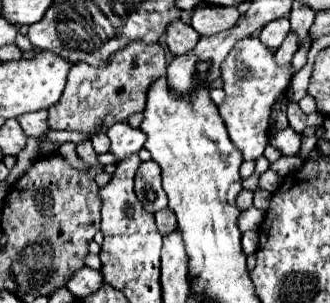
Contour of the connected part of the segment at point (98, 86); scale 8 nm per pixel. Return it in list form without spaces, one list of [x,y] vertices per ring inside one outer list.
[[[130,43],[118,51],[106,67],[90,67],[86,63],[72,65],[62,99],[48,109],[50,129],[72,129],[82,133],[106,133],[110,125],[124,121],[128,115],[144,111],[146,105],[146,87],[154,79],[166,77],[166,59],[164,49],[154,43]]]

